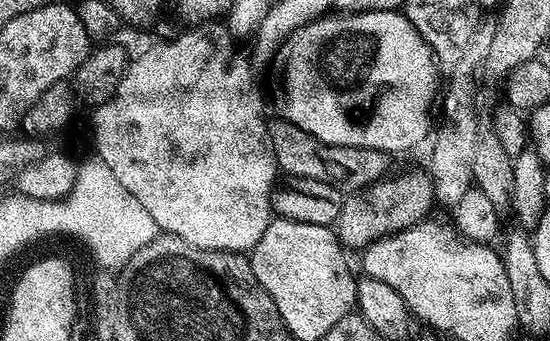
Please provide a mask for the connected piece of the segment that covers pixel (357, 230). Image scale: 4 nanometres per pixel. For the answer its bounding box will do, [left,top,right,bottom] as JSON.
[334,170,435,248]

